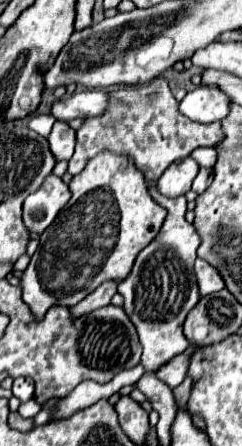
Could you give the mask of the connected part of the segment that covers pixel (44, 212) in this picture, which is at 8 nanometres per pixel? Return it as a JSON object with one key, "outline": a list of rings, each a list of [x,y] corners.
{"outline":[[[46,177],[42,187],[24,201],[24,221],[30,233],[42,233],[68,203],[70,195],[68,185],[60,177]]]}

